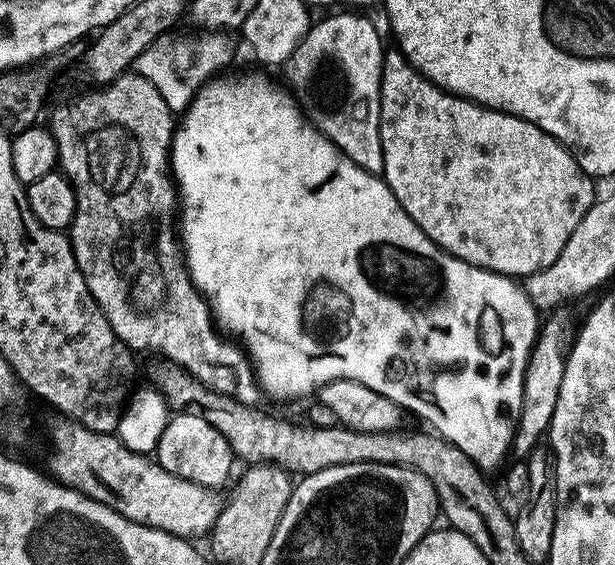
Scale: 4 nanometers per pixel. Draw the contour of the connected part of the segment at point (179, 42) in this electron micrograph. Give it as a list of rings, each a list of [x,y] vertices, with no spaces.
[[[200,31],[190,37],[168,32],[160,35],[136,59],[134,67],[162,94],[174,113],[187,110],[193,96],[218,69],[231,63],[236,49],[233,39],[224,31]]]

